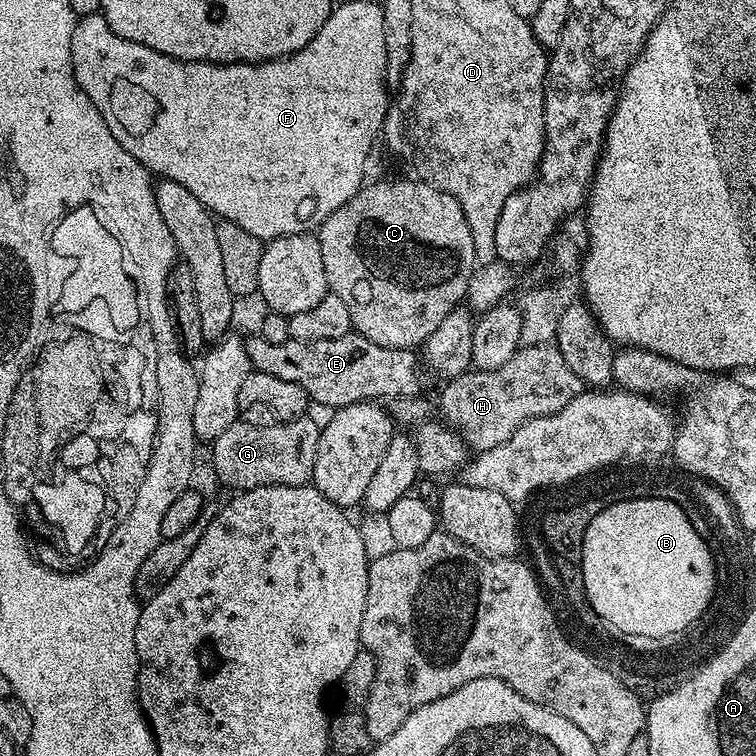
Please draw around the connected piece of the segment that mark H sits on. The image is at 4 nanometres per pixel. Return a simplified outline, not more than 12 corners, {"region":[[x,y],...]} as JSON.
{"region":[[552,342],[498,370],[469,370],[438,397],[473,453],[586,388]]}

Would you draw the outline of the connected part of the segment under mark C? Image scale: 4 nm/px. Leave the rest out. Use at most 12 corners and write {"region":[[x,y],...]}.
{"region":[[365,183],[318,229],[359,336],[419,349],[478,266],[458,198]]}

